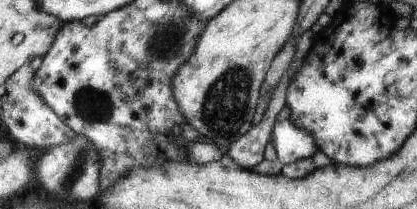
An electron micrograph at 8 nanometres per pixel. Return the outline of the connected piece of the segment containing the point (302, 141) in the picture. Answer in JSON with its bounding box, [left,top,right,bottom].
[271,119,318,165]

